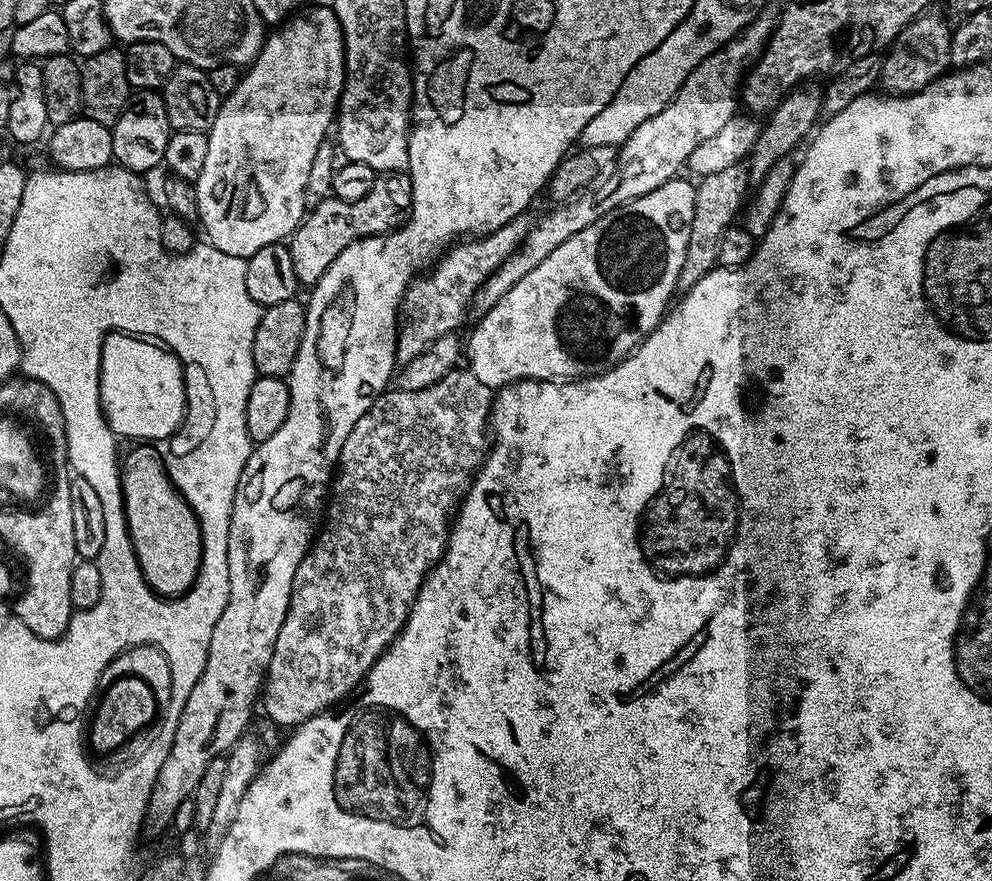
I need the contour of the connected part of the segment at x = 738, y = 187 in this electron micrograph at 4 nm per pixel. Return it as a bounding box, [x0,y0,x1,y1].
[676,162,752,290]

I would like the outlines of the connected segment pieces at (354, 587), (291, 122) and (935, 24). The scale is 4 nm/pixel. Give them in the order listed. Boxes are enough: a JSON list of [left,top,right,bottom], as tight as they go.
[[262,370,493,726],[194,3,346,258],[878,11,954,96]]

